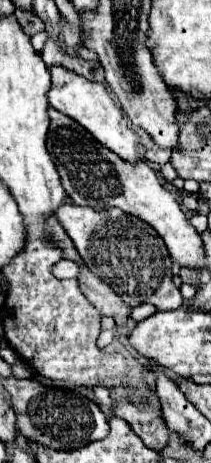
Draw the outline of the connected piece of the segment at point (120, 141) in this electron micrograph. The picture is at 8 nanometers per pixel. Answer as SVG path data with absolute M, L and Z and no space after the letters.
M53 65L51 67L51 89L47 93L49 105L65 115L69 115L71 119L75 119L79 125L83 125L101 145L105 145L107 149L111 149L117 155L123 155L123 159L127 159L129 163L139 163L141 161L141 143L139 137L127 127L125 115L121 111L121 107L115 105L115 101L111 99L111 95L107 93L105 85L97 83L97 81L89 81L83 75L77 75L61 65Z

